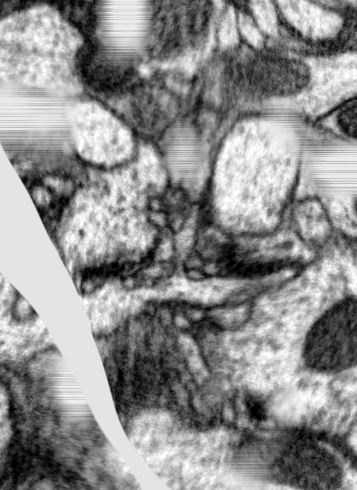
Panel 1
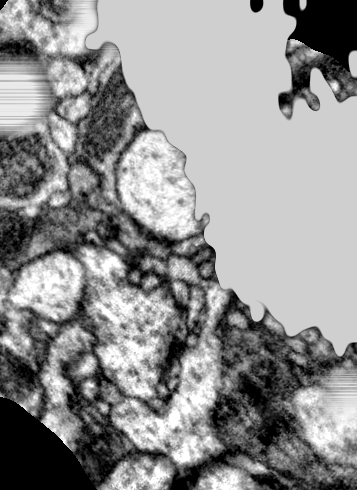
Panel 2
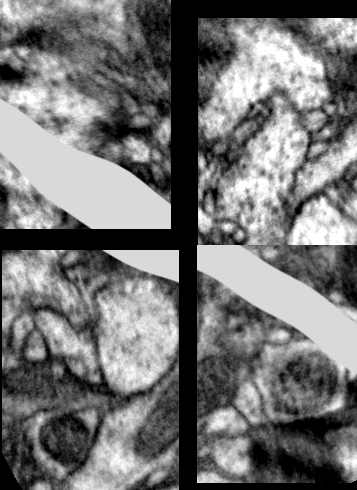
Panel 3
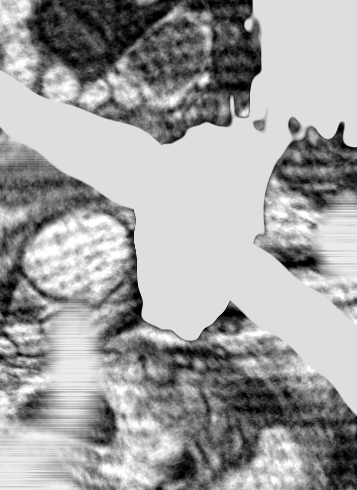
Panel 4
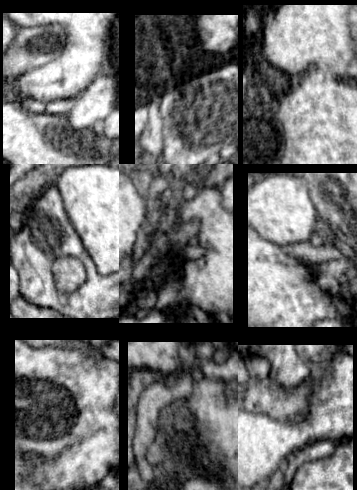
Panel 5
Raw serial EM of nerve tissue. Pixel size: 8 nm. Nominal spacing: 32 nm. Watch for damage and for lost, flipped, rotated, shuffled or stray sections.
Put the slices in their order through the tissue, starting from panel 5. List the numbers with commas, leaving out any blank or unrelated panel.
5, 4, 1, 2, 3

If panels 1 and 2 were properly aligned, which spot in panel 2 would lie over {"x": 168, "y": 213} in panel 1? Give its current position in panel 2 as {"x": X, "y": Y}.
{"x": 146, "y": 270}

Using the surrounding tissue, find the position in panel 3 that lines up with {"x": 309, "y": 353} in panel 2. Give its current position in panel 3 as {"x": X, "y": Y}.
{"x": 85, "y": 67}

